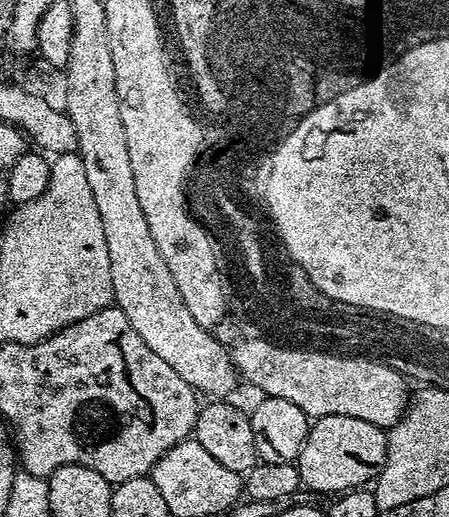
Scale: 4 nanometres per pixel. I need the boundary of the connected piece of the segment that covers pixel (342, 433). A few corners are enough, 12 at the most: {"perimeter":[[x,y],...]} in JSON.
{"perimeter":[[362,418],[313,419],[301,485],[343,494],[371,485],[387,431]]}

